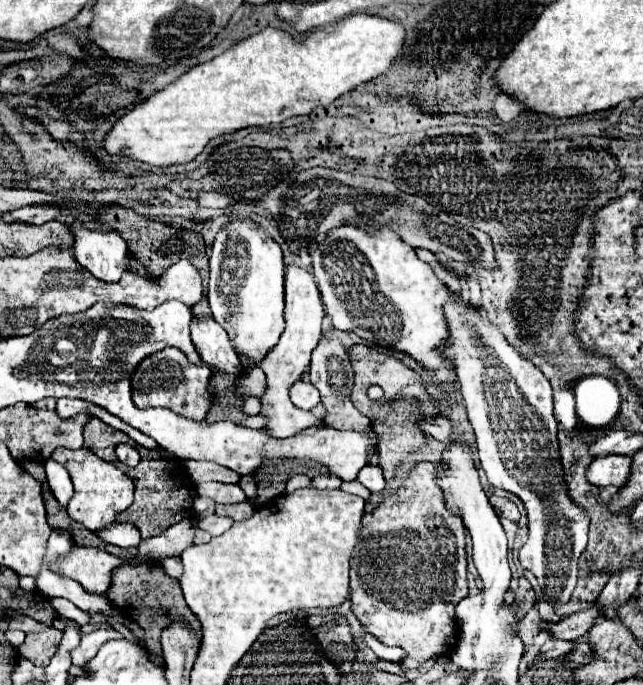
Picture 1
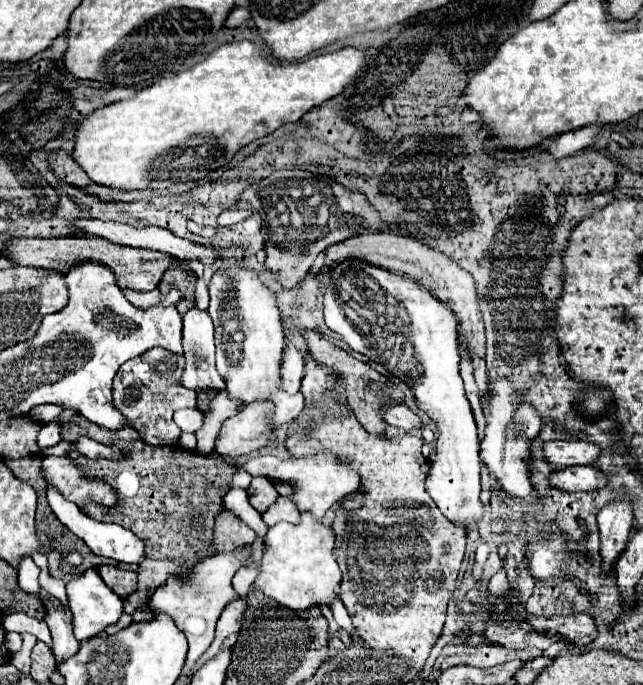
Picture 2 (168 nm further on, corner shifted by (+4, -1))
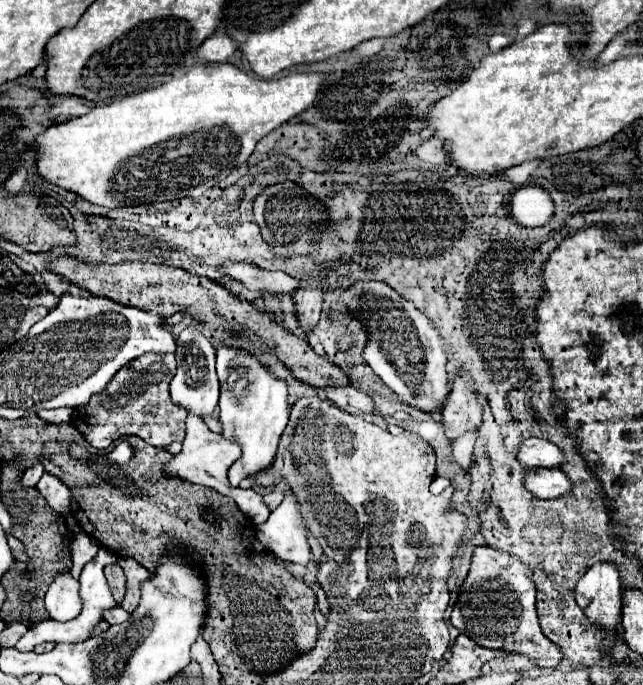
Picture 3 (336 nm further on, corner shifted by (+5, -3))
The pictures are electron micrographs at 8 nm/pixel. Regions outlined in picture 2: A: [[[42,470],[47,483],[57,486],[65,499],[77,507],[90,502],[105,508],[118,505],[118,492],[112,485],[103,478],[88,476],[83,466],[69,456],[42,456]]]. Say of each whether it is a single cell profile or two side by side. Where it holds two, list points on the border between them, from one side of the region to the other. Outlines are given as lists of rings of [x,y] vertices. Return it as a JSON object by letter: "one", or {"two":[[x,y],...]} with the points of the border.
{"A":"one"}

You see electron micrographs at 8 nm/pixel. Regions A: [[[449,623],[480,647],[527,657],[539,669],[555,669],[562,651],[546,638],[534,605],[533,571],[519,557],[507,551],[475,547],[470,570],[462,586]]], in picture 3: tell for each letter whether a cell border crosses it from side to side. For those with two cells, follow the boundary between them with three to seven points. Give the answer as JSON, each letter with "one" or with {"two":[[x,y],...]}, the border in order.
{"A":"one"}

